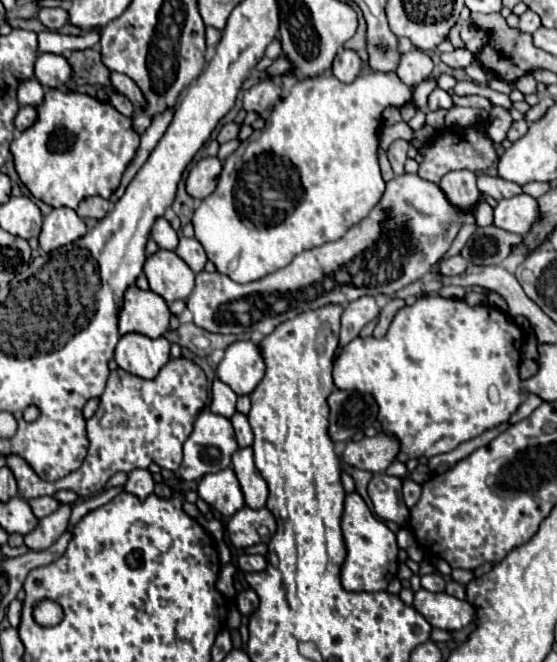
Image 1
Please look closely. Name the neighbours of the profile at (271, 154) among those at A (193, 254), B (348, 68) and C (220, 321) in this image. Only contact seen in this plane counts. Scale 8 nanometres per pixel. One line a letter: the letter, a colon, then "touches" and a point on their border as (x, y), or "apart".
A: touches (202, 246)
B: touches (344, 81)
C: touches (304, 249)

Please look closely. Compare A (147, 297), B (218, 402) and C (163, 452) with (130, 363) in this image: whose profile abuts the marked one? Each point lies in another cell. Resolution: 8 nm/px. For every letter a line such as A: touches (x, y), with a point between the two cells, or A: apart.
A: touches (143, 335)
B: apart
C: touches (143, 377)

